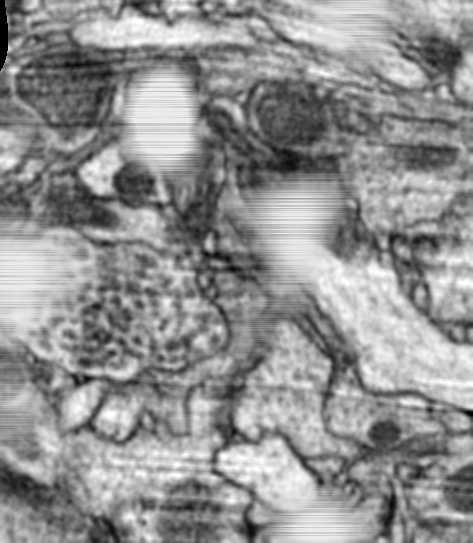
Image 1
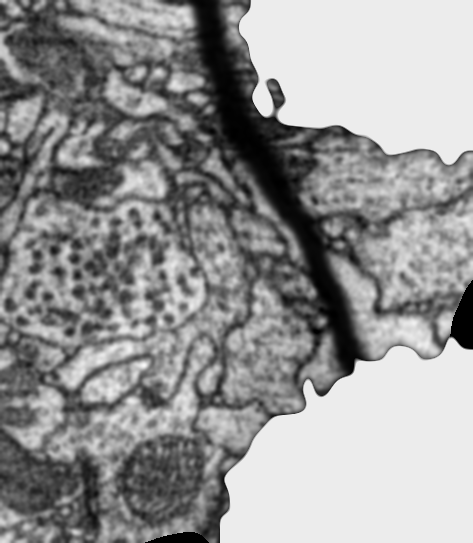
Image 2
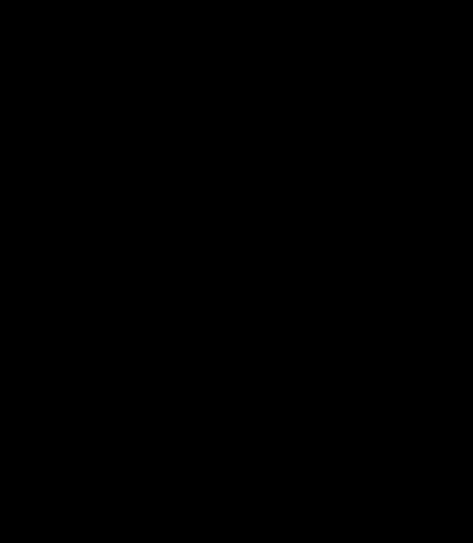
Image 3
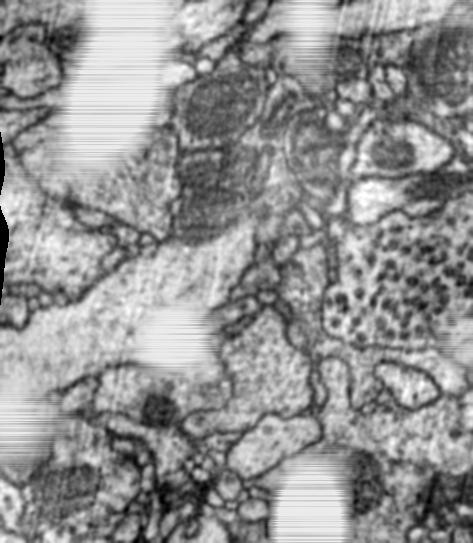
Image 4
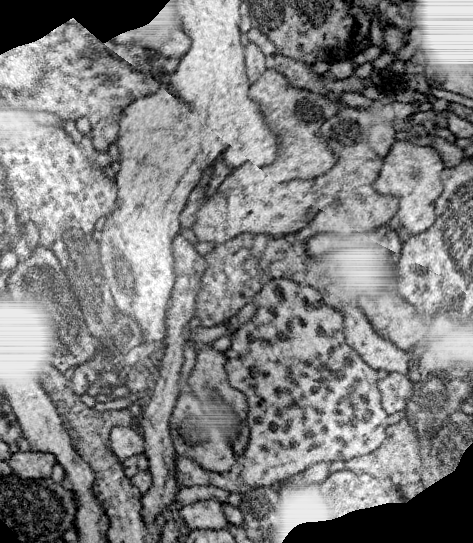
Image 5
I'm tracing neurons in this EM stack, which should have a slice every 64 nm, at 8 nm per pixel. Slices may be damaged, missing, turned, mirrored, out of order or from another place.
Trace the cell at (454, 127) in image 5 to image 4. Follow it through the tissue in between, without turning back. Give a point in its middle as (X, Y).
(251, 511)

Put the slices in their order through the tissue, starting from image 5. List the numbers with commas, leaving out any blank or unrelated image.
5, 2, 4, 1

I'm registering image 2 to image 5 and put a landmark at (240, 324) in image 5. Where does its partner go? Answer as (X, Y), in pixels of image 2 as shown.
(181, 234)

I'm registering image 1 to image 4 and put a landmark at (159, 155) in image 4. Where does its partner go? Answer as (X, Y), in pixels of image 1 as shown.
(370, 159)

